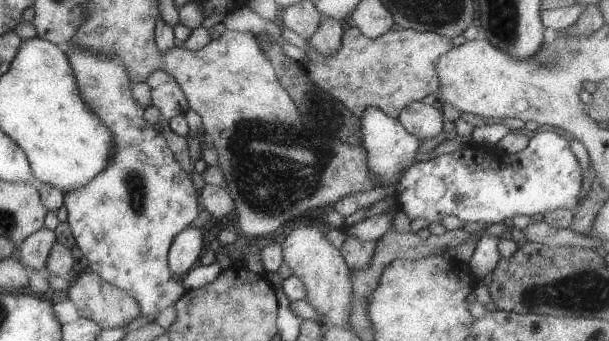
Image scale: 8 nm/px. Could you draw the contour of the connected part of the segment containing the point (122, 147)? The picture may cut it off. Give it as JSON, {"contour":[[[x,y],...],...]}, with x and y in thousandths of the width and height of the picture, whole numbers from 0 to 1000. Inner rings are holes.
{"contour":[[[115,120],[103,132],[120,235],[138,305],[164,346],[164,358],[184,387],[184,416],[190,440],[171,504],[158,510],[144,540],[103,569],[103,604],[112,622],[110,654],[118,695],[138,760],[144,765],[146,795],[164,809],[171,827],[217,868],[230,903],[228,927],[253,941],[259,915],[281,897],[304,856],[294,818],[276,792],[274,742],[278,716],[323,636],[328,622],[322,557],[310,510],[286,469],[269,405],[246,370],[236,346],[235,320],[218,293],[215,238],[197,173],[138,144]]]}

